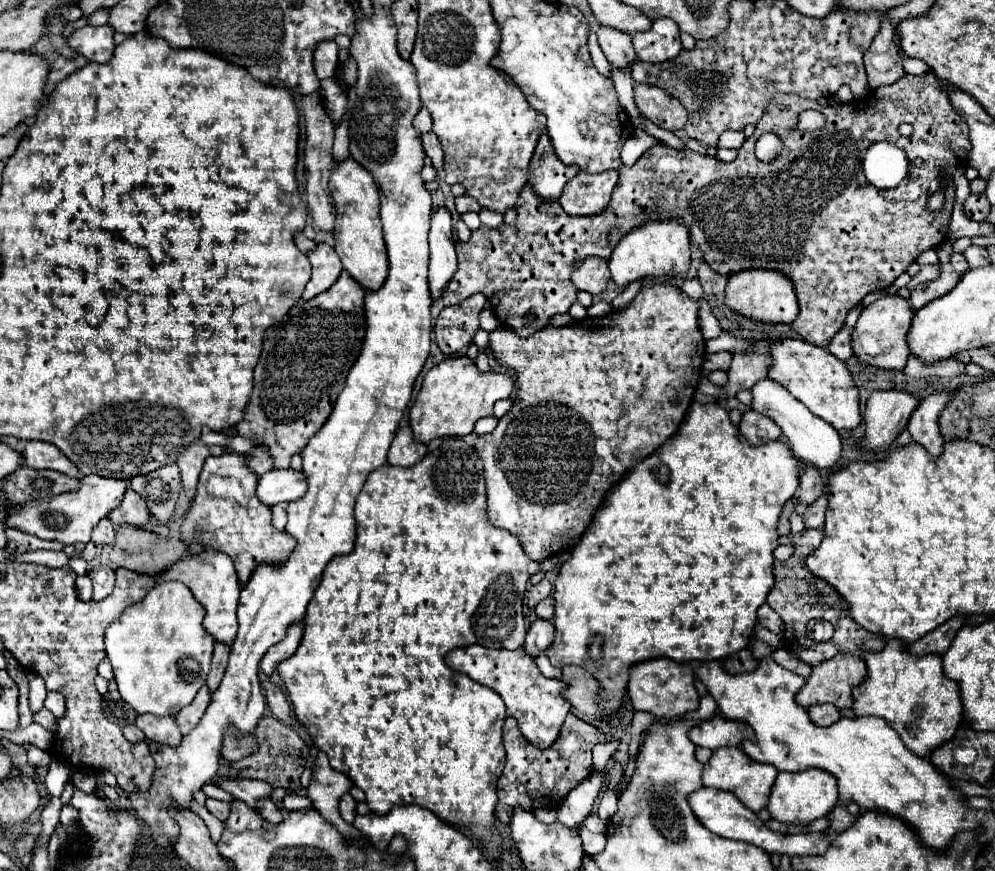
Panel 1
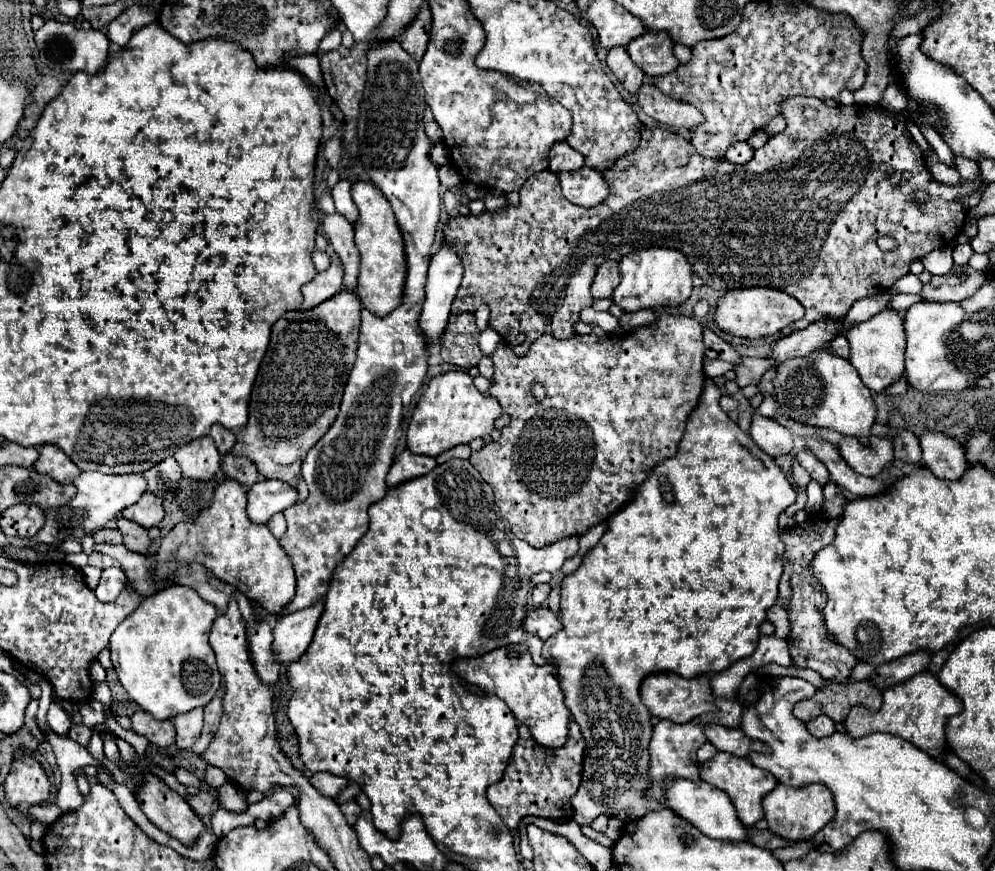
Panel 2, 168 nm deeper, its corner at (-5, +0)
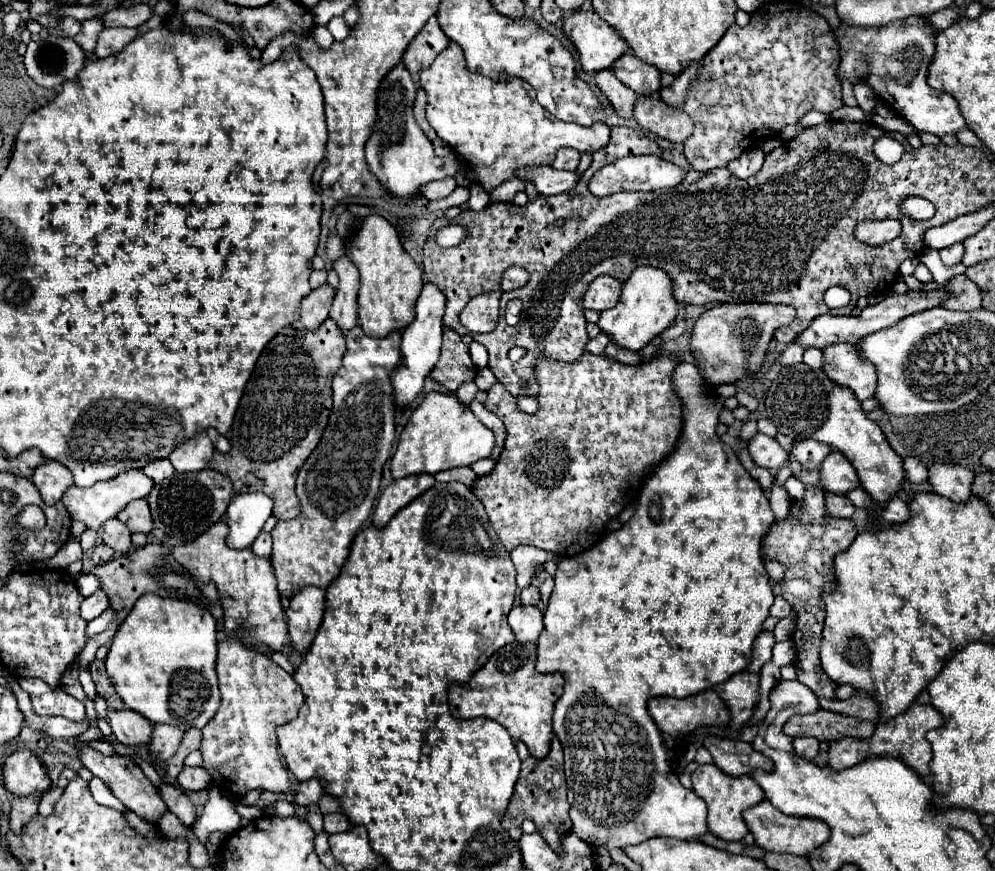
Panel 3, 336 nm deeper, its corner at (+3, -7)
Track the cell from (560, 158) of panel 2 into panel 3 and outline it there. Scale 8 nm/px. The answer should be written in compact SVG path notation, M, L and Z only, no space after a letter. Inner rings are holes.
M564 147L564 149L558 149L556 153L556 159L552 163L554 169L566 169L566 171L576 171L580 163L580 153L576 149L570 149L570 147Z

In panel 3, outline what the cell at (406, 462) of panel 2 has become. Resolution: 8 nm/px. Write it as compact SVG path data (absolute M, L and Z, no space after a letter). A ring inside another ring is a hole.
M410 475L388 485L378 499L372 525L374 527L388 525L388 521L400 511L400 507L412 503L416 497L426 493L426 489L430 489L434 483L436 481L432 475Z

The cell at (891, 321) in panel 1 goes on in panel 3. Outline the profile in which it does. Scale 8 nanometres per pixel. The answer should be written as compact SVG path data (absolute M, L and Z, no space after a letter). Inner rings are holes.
M838 343L822 349L824 373L840 387L848 387L858 401L864 401L876 391L876 369L866 359L860 359L856 345Z

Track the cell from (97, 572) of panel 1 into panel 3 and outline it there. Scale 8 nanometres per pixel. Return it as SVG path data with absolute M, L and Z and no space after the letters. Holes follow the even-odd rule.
M100 589L96 593L92 593L90 597L86 597L80 605L80 615L84 617L84 621L92 621L96 619L104 609L108 609L108 597L106 593L102 593Z

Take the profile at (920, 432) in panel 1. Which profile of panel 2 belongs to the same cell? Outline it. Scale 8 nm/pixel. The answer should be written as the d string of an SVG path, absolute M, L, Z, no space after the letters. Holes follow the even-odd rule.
M928 430L928 434L920 434L920 446L924 464L938 478L958 480L968 468L962 444L948 438L948 434L932 434L932 430Z

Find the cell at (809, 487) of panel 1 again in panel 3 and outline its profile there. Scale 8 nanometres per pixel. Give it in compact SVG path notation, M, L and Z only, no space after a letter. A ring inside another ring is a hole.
M804 439L794 445L792 455L800 461L800 465L804 469L814 469L814 467L818 469L830 451L832 451L832 447L826 443L820 443L814 439Z

